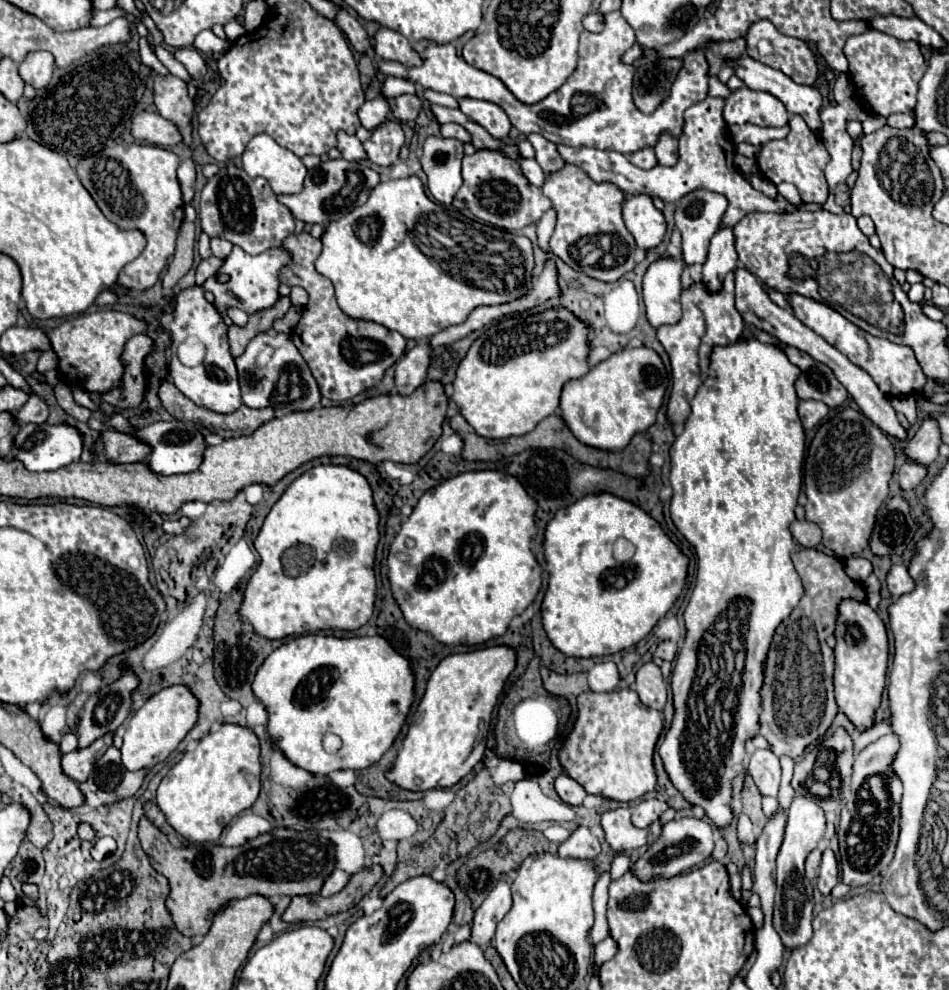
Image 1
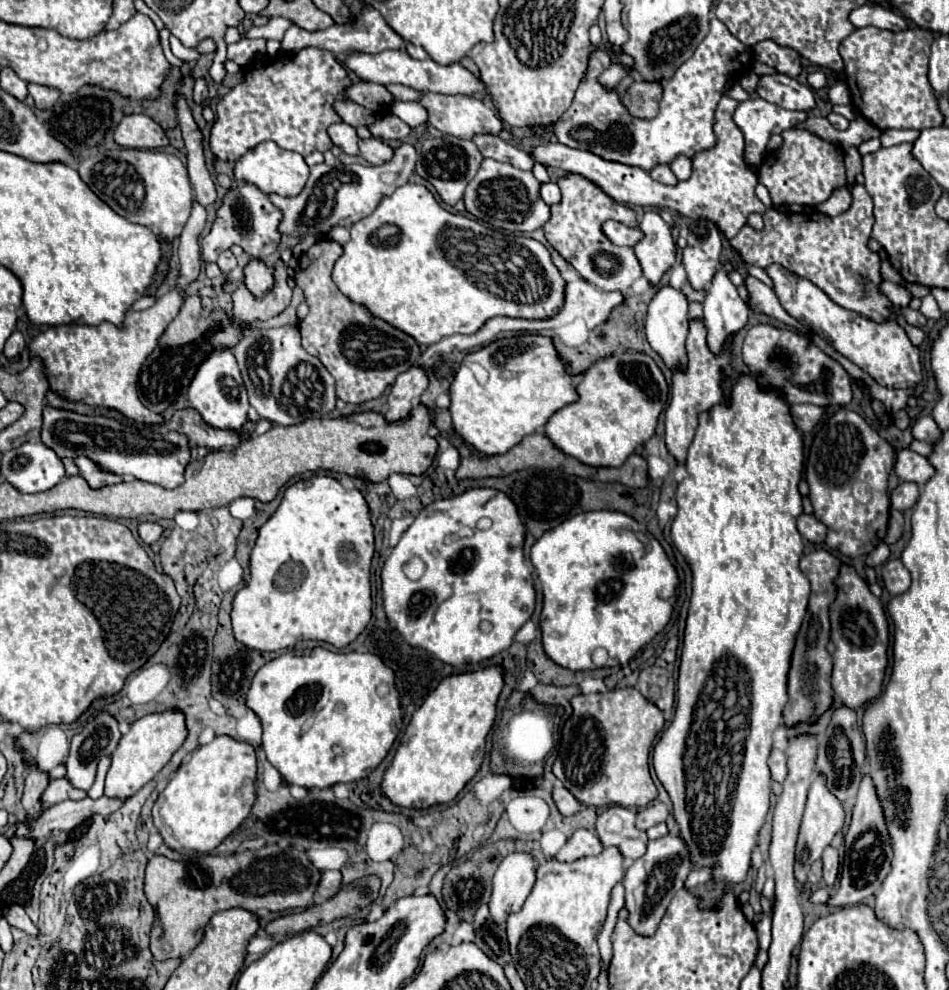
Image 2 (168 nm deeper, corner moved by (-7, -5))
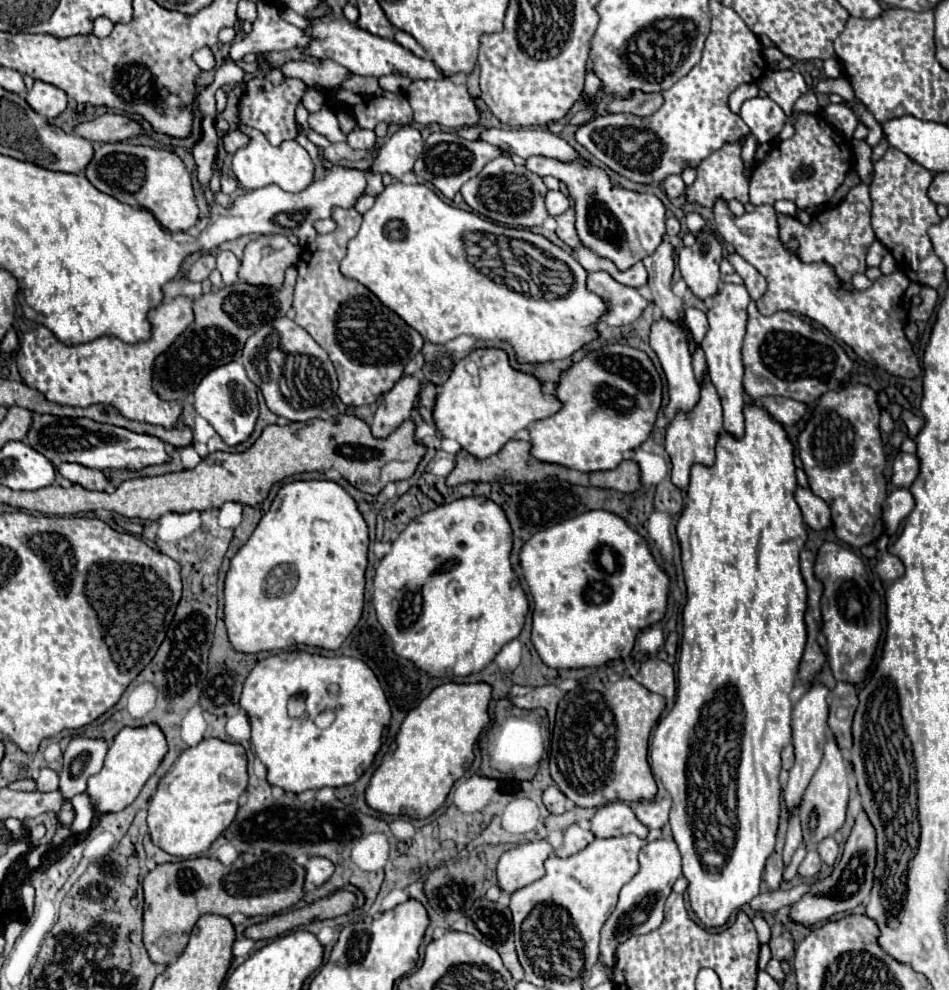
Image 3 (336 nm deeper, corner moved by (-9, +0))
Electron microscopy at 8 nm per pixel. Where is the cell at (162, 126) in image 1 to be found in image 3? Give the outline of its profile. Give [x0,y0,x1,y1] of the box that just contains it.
[73,113,141,143]

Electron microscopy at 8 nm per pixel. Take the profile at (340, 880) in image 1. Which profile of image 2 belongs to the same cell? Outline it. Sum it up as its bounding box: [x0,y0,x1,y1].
[317,870,343,898]

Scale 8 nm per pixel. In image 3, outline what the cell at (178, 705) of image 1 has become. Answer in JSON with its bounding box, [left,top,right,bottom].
[85,725,167,813]

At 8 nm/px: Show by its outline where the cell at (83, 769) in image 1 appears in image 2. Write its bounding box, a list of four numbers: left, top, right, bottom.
[43,778,87,808]

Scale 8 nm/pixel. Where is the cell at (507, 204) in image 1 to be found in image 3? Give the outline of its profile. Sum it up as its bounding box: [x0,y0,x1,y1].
[461,157,549,227]

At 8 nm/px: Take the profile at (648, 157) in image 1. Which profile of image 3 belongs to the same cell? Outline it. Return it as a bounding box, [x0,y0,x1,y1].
[663,175,685,197]

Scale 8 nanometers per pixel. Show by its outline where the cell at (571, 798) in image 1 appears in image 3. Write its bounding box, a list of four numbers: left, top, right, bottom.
[543,785,567,815]

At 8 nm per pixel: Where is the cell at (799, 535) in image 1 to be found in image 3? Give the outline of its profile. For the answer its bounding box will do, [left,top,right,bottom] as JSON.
[795,487,831,531]

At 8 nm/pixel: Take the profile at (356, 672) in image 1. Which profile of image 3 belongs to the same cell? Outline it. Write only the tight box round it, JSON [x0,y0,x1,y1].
[239,651,391,793]

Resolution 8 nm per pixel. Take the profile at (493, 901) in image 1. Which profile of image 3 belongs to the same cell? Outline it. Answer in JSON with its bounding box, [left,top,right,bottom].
[497,839,551,893]

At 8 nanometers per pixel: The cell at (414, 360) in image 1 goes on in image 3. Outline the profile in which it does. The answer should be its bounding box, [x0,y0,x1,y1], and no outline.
[371,377,421,439]

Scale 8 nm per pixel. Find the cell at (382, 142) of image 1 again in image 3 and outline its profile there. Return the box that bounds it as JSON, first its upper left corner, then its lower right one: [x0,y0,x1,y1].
[347,129,375,149]

